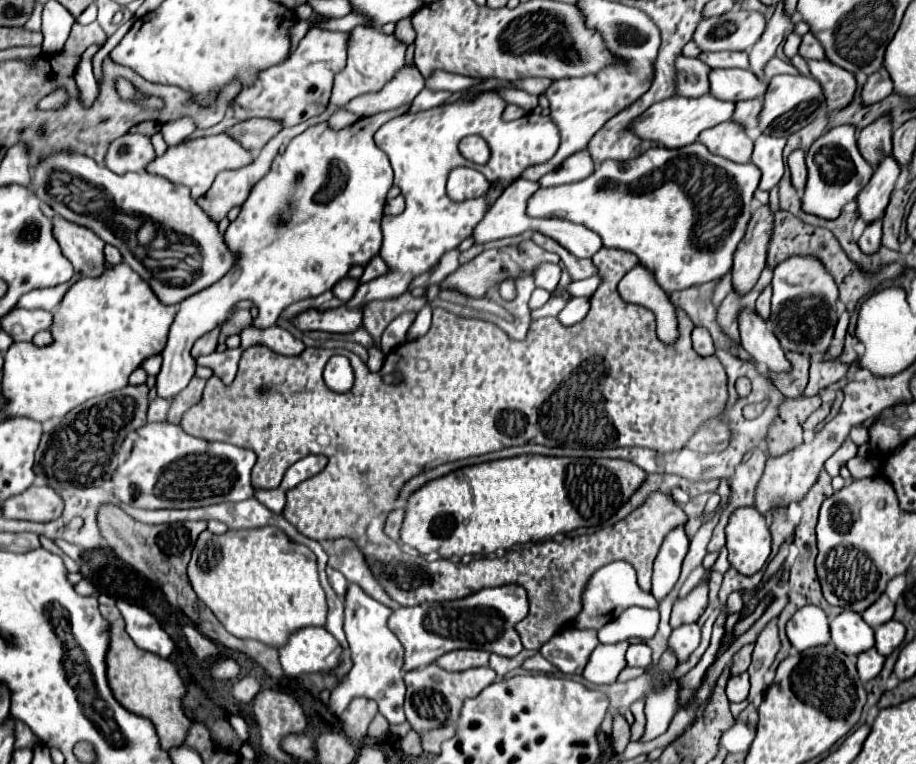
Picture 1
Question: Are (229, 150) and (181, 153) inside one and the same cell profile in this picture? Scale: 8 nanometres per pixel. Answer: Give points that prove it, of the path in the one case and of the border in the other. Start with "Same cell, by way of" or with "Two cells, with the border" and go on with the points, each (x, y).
Same cell, by way of (205, 159)

